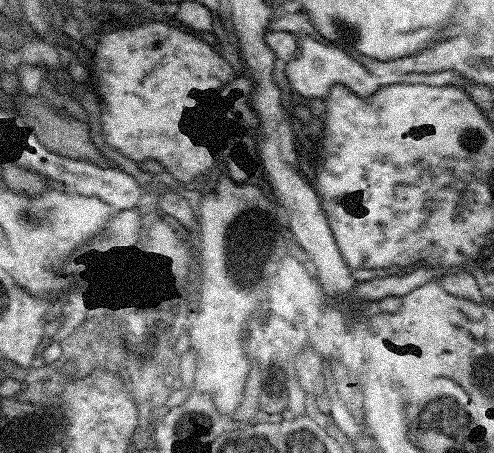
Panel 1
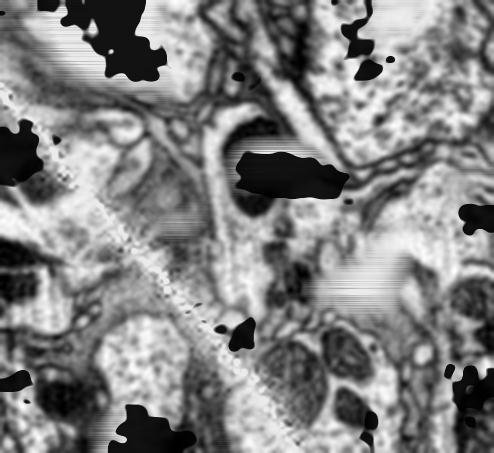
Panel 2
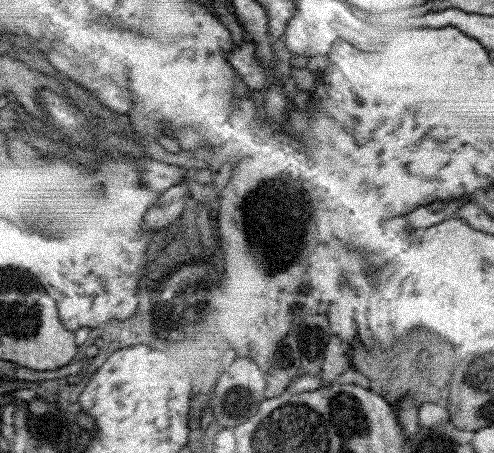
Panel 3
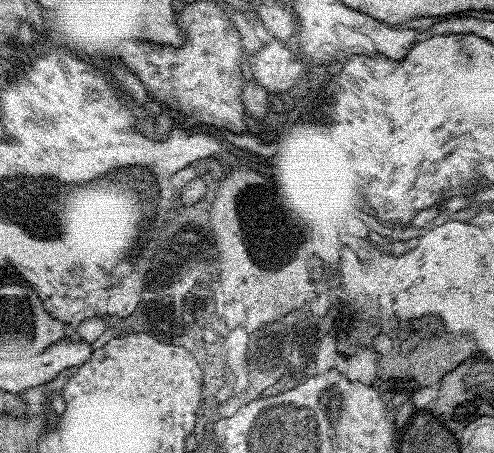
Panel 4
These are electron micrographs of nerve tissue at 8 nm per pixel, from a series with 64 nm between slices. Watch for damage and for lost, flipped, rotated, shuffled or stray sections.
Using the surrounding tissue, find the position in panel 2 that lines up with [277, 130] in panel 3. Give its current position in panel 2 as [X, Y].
[266, 79]

